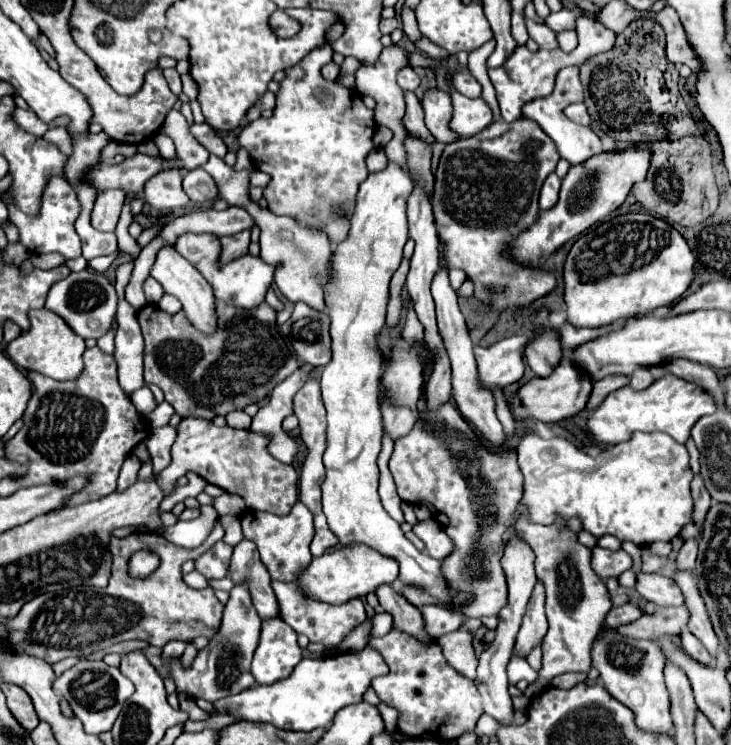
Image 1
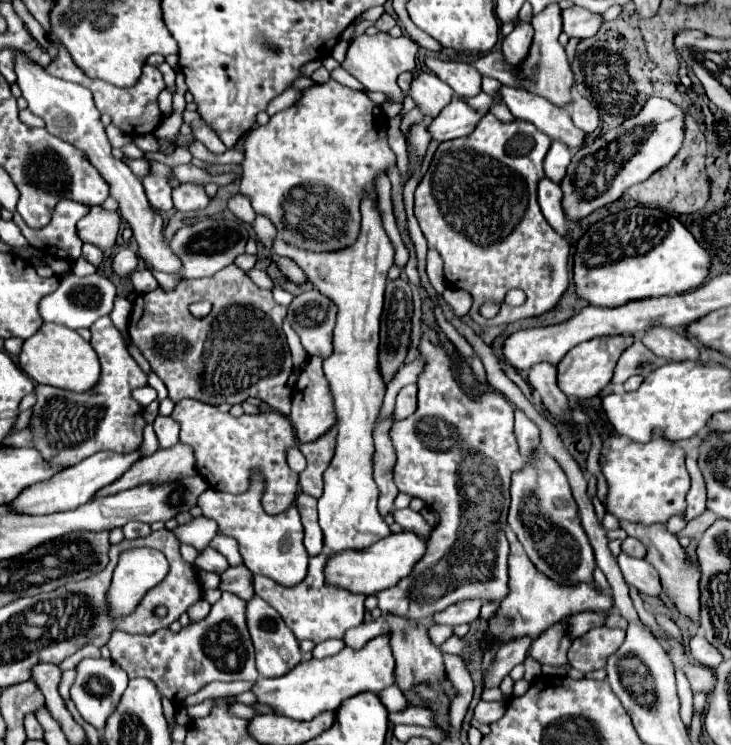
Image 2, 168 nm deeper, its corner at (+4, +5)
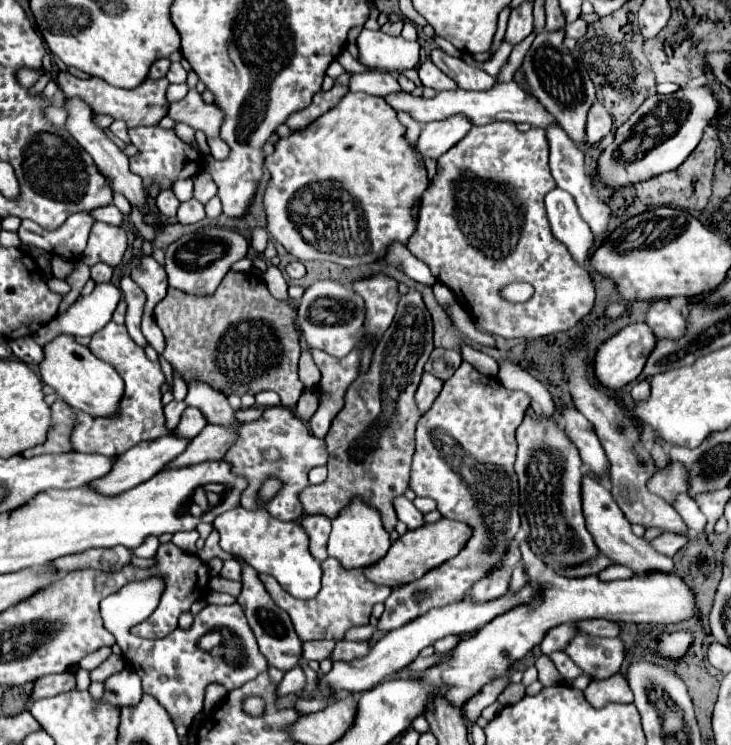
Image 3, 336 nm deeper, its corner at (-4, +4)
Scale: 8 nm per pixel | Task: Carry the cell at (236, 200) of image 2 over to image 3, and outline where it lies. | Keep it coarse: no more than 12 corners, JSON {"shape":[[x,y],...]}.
{"shape":[[256,227],[250,237],[250,247],[262,255],[268,245],[268,233]]}

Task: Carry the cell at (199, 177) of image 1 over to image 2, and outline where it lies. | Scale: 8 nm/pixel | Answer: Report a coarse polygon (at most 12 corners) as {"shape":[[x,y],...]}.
{"shape":[[180,182],[172,192],[180,212],[204,210],[210,202],[204,186]]}

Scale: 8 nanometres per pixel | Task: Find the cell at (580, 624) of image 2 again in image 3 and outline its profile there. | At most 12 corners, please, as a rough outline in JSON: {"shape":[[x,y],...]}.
{"shape":[[572,625],[552,627],[540,649],[562,651],[578,631]]}

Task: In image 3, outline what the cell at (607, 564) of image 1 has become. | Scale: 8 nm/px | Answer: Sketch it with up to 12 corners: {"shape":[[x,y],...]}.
{"shape":[[662,533],[650,545],[674,555],[690,541],[690,535]]}

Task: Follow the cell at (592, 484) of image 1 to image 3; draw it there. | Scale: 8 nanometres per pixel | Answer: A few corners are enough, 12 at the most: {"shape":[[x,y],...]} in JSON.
{"shape":[[680,463],[658,469],[648,489],[672,503],[688,491],[686,469]]}

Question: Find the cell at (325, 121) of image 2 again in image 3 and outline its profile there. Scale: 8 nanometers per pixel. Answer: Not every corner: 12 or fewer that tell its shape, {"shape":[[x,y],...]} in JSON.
{"shape":[[352,91],[266,157],[270,233],[300,261],[386,257],[424,161]]}

